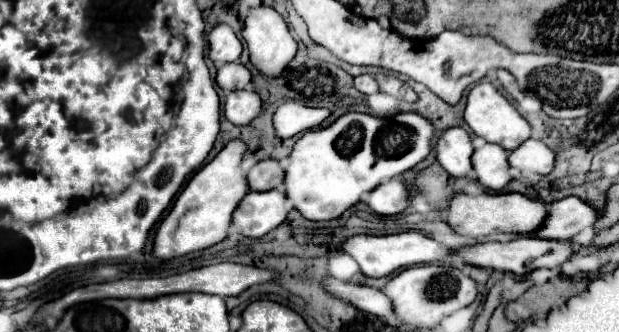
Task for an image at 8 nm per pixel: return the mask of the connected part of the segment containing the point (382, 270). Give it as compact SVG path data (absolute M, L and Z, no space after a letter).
M403 232L403 234L393 234L393 236L371 236L371 234L357 234L349 236L341 242L341 250L349 256L353 256L361 268L361 272L369 278L381 278L389 276L401 268L415 266L415 264L425 264L425 262L435 262L441 258L451 256L451 248L443 246L431 238L425 238L421 232Z

